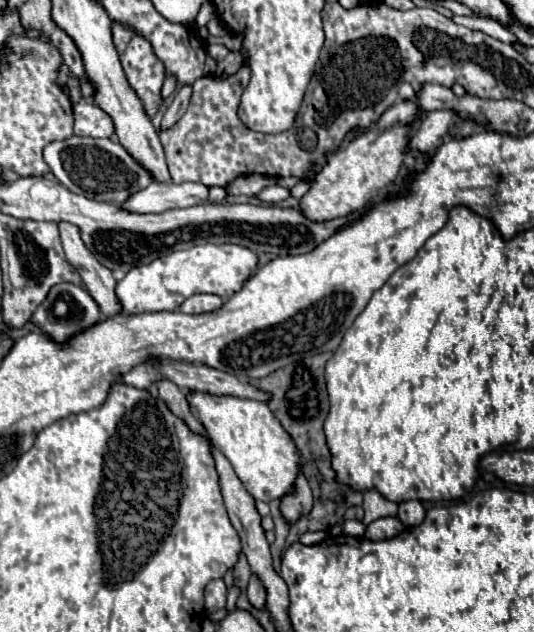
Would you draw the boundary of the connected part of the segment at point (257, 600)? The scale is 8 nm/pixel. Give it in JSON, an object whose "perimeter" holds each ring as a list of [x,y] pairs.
{"perimeter":[[[254,575],[248,585],[248,601],[252,603],[252,607],[256,607],[260,611],[266,609],[266,591],[264,591],[264,587],[260,587],[260,581]]]}

